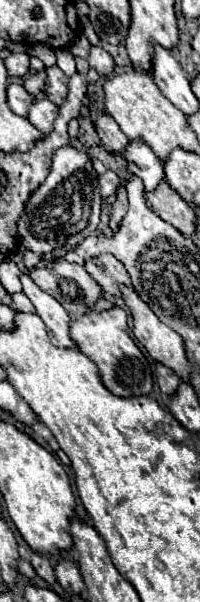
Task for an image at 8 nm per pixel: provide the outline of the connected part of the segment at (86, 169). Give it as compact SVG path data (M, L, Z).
M67 145L55 151L47 179L31 193L25 203L25 213L19 215L19 241L31 251L49 253L57 247L77 245L93 235L99 225L101 195L97 187L97 173L91 167L89 155Z

